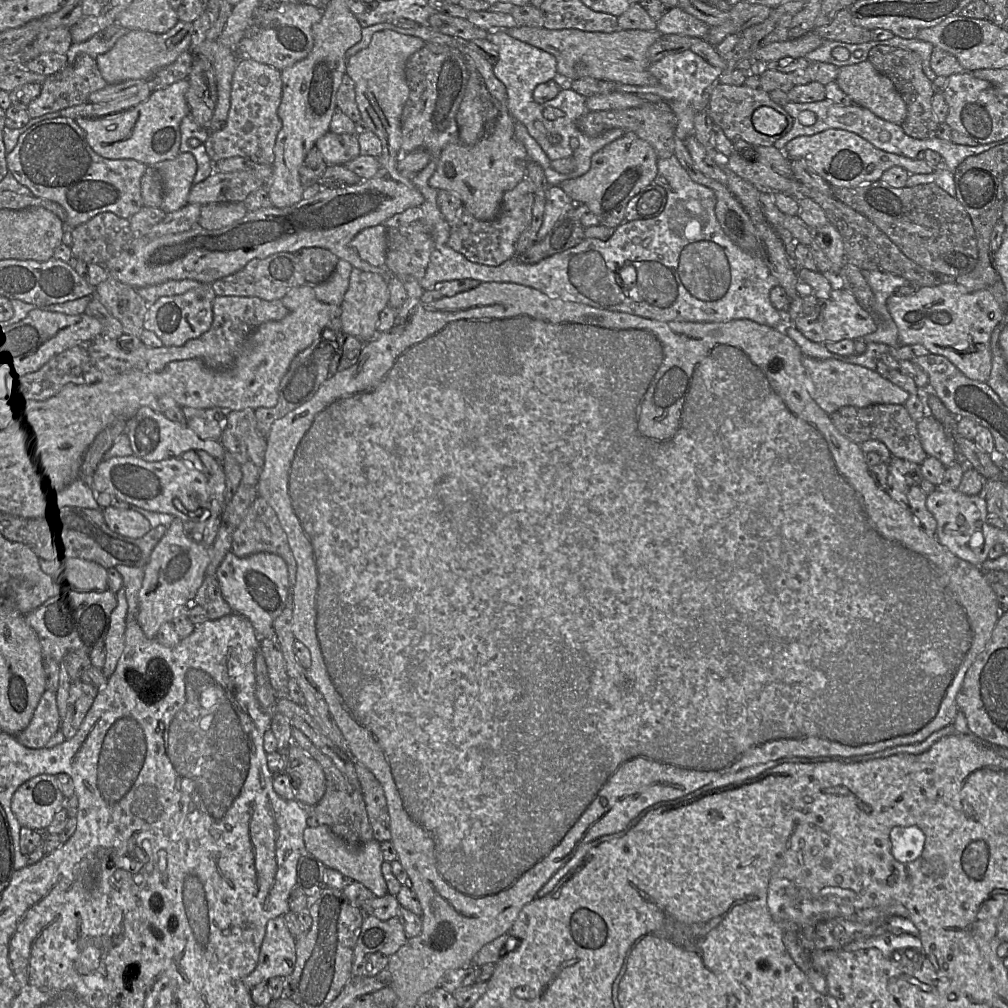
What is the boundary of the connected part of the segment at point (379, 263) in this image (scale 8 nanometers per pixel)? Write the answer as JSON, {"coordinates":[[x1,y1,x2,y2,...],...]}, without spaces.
{"coordinates":[[383,224,368,227,356,234,351,240,351,247,358,256,375,267,384,267,386,260,387,228]]}

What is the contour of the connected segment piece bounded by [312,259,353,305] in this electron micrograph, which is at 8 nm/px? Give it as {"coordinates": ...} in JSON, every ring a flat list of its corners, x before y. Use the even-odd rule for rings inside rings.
{"coordinates":[[339,259,335,270,327,280,312,285,317,300,326,304,341,305,349,286,352,269,353,267,349,262]]}

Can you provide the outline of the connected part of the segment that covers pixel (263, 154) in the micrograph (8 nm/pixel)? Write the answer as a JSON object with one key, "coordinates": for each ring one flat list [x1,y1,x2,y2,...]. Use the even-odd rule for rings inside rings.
{"coordinates":[[240,57,235,67,230,93,230,107,223,127,210,132,205,149,212,163,230,157,242,157,258,164,272,165,274,145,281,129,277,114,281,102,281,71,247,57]]}

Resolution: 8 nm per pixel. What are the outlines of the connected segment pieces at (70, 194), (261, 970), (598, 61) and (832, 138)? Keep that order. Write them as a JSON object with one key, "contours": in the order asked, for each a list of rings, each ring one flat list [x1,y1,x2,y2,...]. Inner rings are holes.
{"contours":[[[59,117,31,127,19,137,15,148,8,154,6,153,6,162,9,172,16,179,16,181,27,187,35,197,57,203,63,207,67,214,65,230,72,230,75,227,86,223,96,215,105,212,113,213,124,219,129,219,143,207,141,196,141,178,148,166,132,159,109,160,99,156,91,149,87,143,85,132,78,126,74,119]],[[282,916,270,919,260,948,256,968,244,980,250,990,271,978,285,978,296,964,296,939]],[[544,27,500,29,522,42,553,55,557,62,558,79,571,82,583,77,607,80,634,86,654,86,656,79,649,71,647,51,662,34,654,31,618,30,612,33,587,32,578,29,551,30]],[[828,129,811,136,796,137,783,152,791,160,803,161,833,188,853,188,878,181,886,170,894,166,904,168,909,174,929,174,934,170,925,160,885,152,859,135,843,129]]]}

